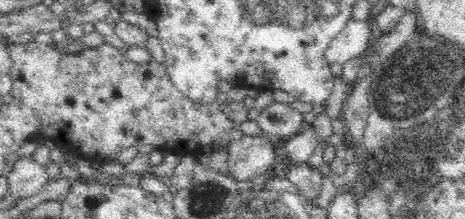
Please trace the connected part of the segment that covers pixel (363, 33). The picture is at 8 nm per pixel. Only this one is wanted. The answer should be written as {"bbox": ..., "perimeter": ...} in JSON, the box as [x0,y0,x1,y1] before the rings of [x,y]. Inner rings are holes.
{"bbox":[323,20,370,66],"perimeter":[[[349,20],[323,51],[323,61],[329,66],[350,63],[367,49],[370,32],[369,20]]]}

